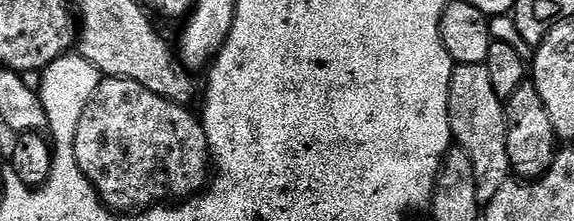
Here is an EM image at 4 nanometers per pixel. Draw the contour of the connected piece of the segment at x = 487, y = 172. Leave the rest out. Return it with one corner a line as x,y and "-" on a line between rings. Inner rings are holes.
458,64
450,81
450,133
457,145
469,154
476,172
476,192
479,202
485,204
496,196
500,184
512,176
506,135
506,107
504,99
496,94
486,64

